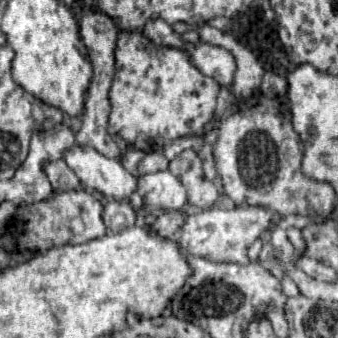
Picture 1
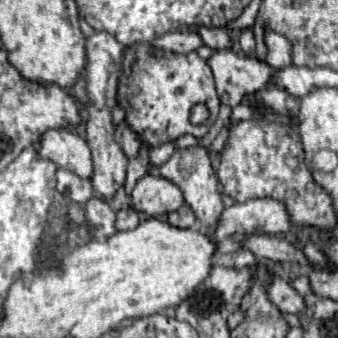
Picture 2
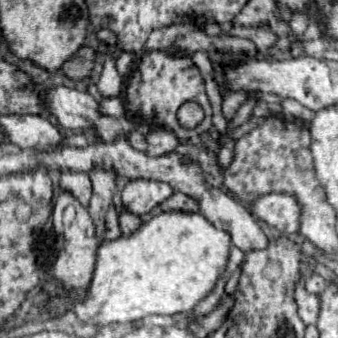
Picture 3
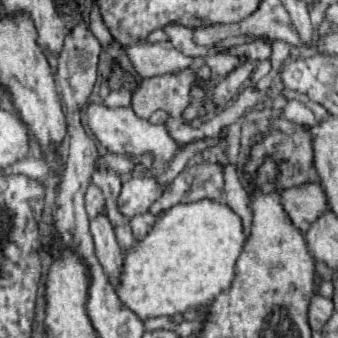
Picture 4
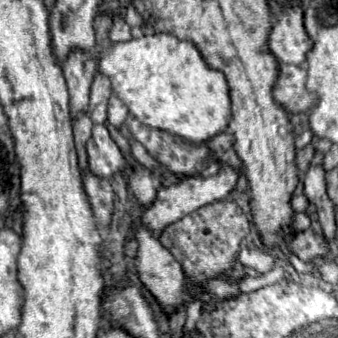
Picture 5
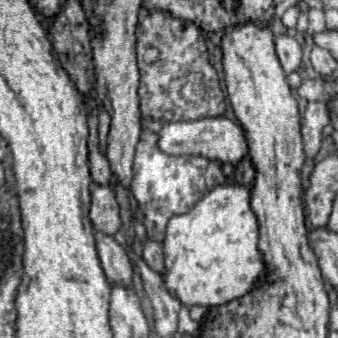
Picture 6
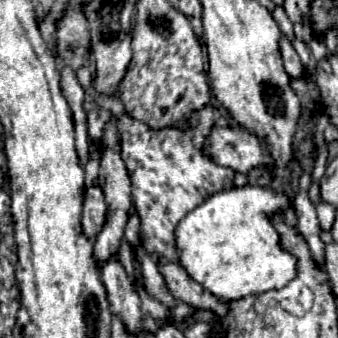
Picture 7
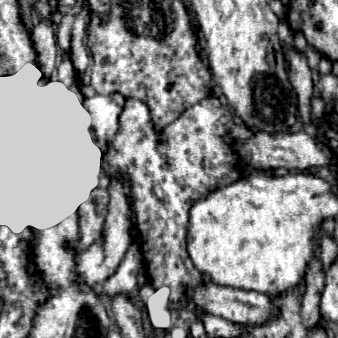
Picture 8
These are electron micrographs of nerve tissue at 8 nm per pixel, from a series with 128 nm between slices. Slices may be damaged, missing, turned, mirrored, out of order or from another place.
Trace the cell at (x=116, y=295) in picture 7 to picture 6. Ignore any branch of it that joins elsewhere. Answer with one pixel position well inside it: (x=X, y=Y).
(x=113, y=257)

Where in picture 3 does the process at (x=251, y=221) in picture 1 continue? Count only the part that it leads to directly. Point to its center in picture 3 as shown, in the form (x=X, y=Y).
(x=281, y=210)

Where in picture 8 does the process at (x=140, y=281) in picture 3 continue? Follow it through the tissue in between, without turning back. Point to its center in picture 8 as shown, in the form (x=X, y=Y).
(x=261, y=231)

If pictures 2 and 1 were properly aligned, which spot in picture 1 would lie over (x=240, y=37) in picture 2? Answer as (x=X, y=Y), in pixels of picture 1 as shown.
(x=241, y=37)

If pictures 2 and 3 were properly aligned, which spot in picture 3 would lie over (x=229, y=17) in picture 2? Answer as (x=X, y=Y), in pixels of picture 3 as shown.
(x=223, y=11)

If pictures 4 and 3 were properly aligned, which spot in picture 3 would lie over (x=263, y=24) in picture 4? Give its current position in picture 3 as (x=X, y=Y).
(x=260, y=23)

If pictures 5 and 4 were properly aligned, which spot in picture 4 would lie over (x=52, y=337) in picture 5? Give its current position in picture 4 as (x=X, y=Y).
(x=5, y=55)

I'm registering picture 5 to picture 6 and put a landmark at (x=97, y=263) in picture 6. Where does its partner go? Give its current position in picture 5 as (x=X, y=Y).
(x=68, y=103)

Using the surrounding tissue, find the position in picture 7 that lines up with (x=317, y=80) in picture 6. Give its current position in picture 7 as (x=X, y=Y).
(x=317, y=77)

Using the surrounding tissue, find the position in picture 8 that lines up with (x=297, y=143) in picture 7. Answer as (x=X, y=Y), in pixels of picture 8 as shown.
(x=298, y=147)

